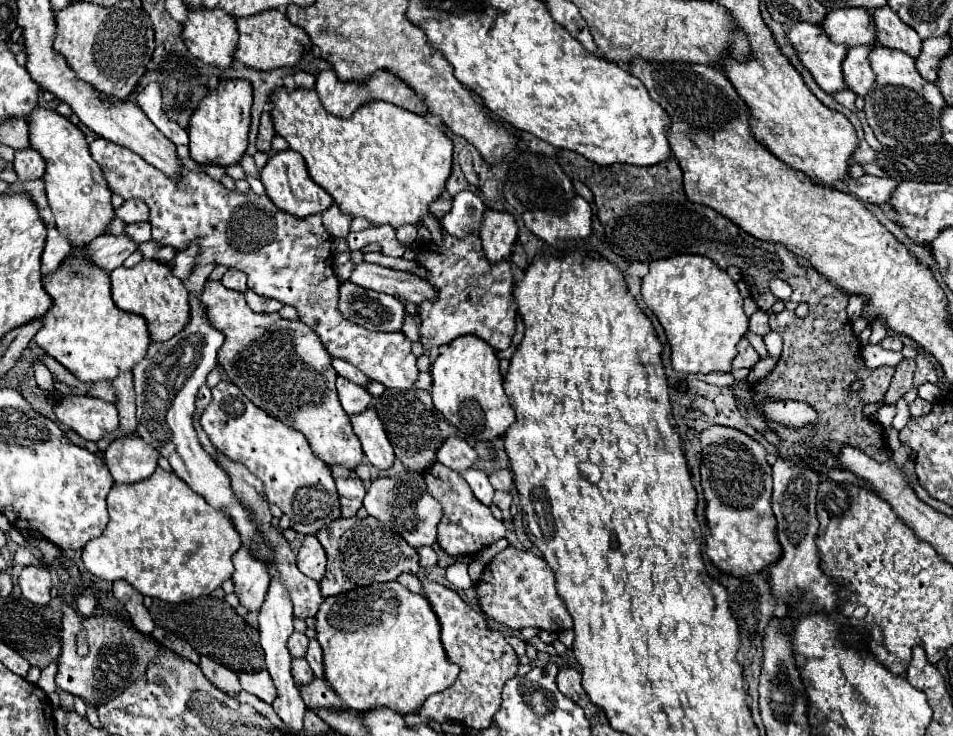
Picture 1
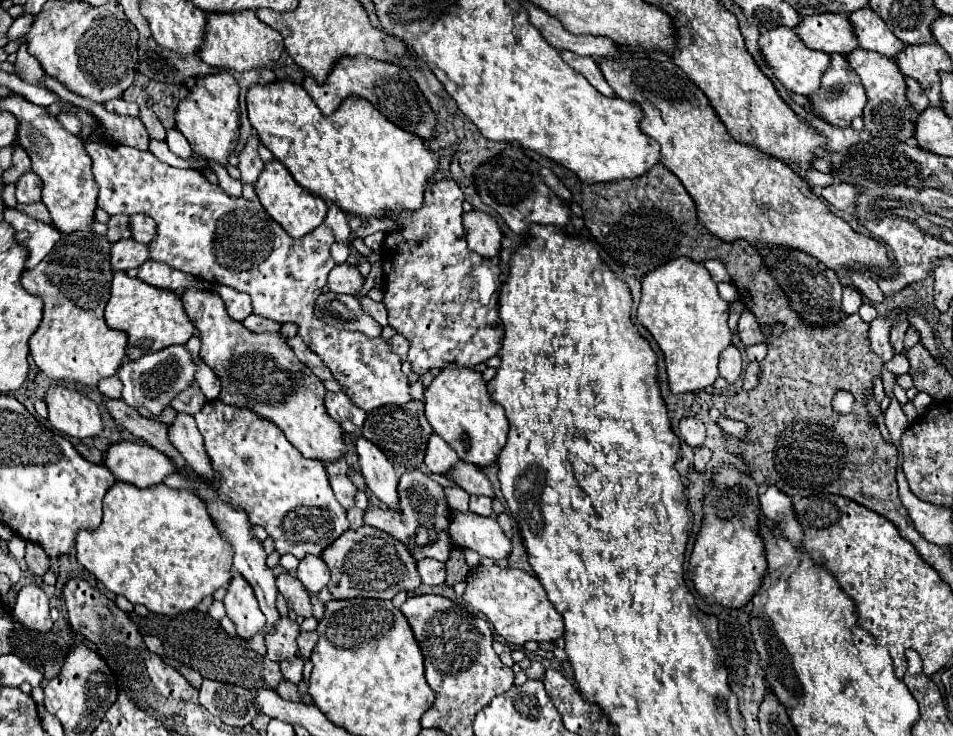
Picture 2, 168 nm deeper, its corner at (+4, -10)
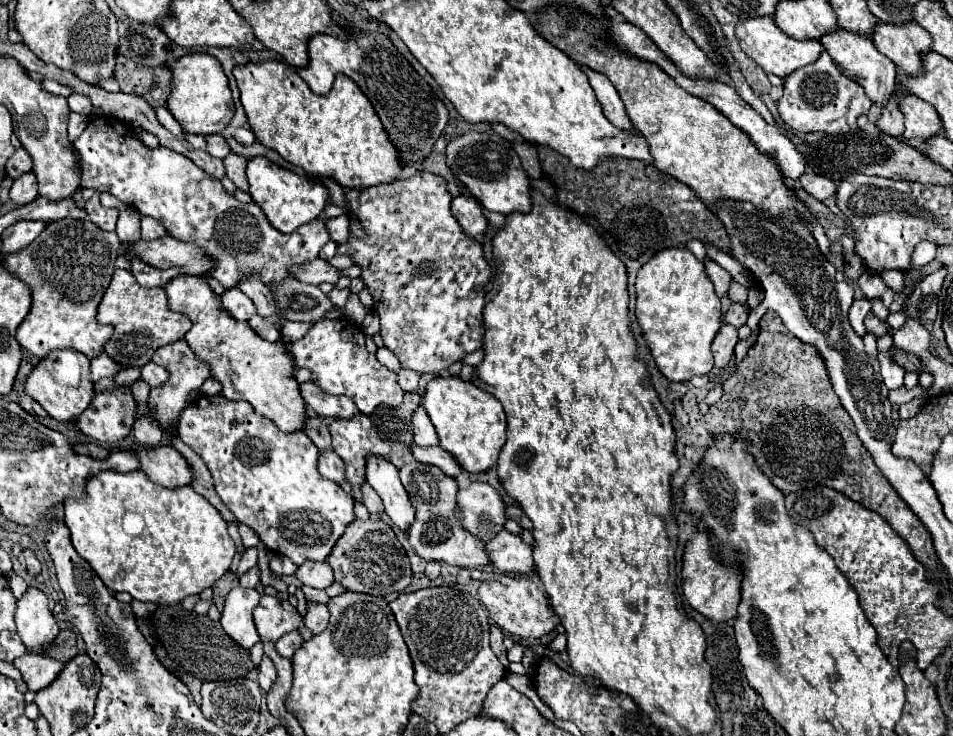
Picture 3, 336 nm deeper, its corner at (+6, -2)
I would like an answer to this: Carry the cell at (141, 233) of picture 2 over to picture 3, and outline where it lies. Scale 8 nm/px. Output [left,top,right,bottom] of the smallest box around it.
[142,217,168,239]

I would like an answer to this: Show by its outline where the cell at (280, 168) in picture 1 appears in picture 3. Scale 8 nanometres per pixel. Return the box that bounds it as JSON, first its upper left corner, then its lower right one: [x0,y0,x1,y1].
[246,157,330,233]

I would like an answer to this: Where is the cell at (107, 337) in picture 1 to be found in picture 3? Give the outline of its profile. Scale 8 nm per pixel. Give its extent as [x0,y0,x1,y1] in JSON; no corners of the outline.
[2,219,120,359]

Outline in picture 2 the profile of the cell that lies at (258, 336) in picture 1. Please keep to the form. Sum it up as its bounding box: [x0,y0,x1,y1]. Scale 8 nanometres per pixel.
[182,289,348,465]

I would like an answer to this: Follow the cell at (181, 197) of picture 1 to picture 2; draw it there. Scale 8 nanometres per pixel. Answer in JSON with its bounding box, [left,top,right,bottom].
[86,143,410,411]

